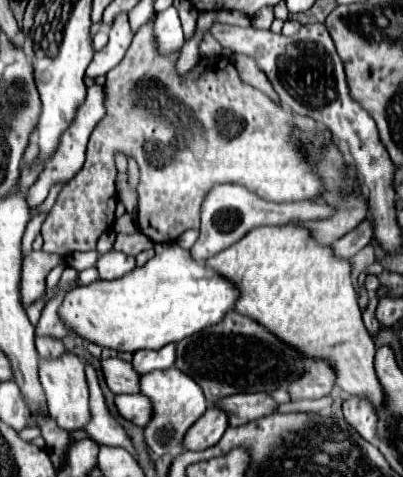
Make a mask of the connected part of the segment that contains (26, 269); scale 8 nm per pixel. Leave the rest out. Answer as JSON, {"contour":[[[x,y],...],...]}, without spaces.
{"contour":[[[32,251],[24,257],[22,281],[20,281],[24,307],[28,307],[38,297],[42,297],[42,293],[46,289],[46,275],[58,263],[62,263],[62,257],[58,257],[54,253],[46,253],[46,251]]]}

